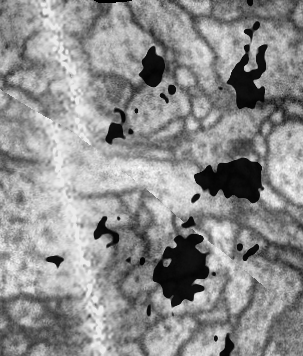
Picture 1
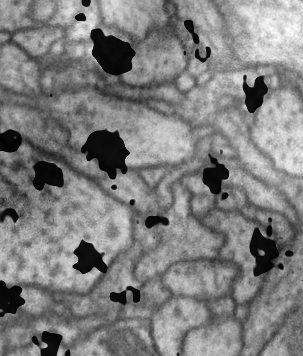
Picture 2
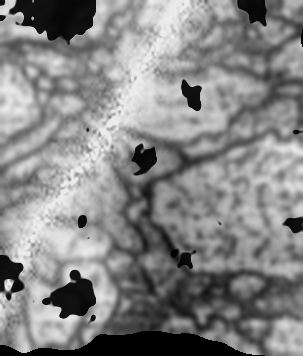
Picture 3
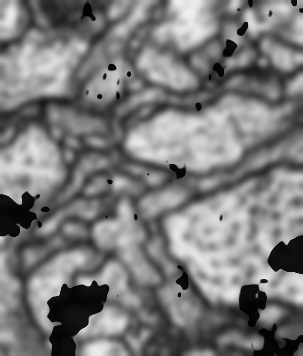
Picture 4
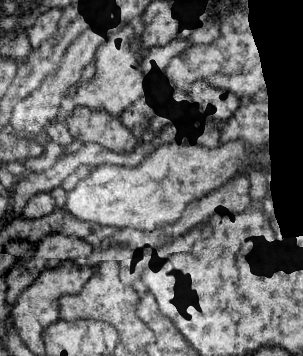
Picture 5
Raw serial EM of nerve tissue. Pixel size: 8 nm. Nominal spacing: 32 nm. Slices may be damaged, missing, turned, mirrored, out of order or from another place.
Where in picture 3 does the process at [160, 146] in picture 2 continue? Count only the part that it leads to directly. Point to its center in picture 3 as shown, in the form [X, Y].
[173, 110]

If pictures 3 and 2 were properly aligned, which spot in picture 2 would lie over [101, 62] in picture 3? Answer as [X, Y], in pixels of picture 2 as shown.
[196, 75]

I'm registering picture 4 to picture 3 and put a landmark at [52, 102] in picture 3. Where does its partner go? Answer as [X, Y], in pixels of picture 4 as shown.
[77, 159]

